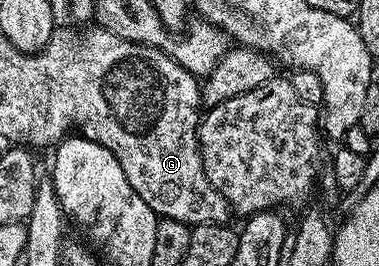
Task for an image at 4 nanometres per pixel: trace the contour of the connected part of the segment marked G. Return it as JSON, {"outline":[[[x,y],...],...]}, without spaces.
{"outline":[[[156,51],[158,68],[168,76],[168,88],[170,88],[170,106],[156,128],[146,140],[154,138],[158,140],[158,146],[150,146],[150,152],[146,152],[148,142],[142,146],[136,144],[130,154],[122,154],[122,170],[128,177],[130,186],[134,186],[136,193],[150,206],[157,217],[167,220],[178,220],[183,224],[195,226],[198,224],[222,224],[230,216],[228,204],[222,198],[222,194],[206,178],[204,167],[200,161],[200,150],[195,135],[187,136],[184,133],[184,120],[192,116],[192,111],[198,108],[200,103],[200,84],[197,77],[191,76],[182,65],[176,63],[167,52]]]}

